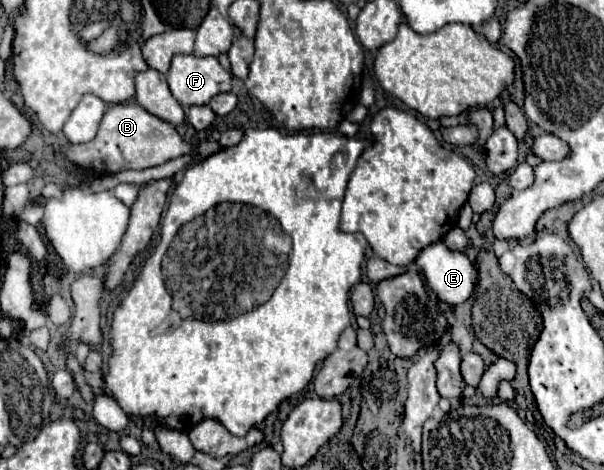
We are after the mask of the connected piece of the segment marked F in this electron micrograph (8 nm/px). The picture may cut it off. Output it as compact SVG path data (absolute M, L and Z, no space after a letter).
M176 55L168 71L168 85L182 107L208 105L218 93L228 93L232 77L216 57Z

